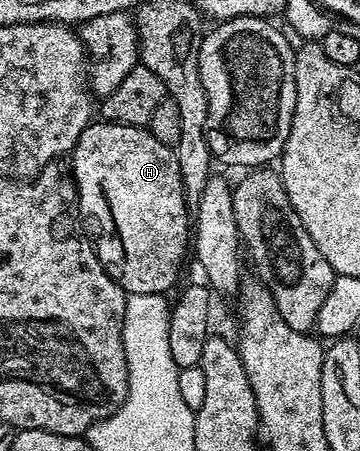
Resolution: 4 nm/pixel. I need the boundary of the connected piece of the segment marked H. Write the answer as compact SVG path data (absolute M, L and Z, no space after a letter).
M101 119L95 120L93 123L86 126L85 131L80 135L80 139L72 150L72 158L74 157L74 169L72 165L72 177L77 182L81 177L84 177L84 173L92 173L94 177L100 177L102 185L106 187L106 193L110 195L110 199L104 199L104 205L108 205L110 215L116 215L116 223L120 225L126 225L128 231L122 231L118 233L122 237L122 243L126 243L126 273L124 275L124 288L122 289L126 294L131 293L161 293L163 295L169 294L169 289L173 287L178 281L178 272L182 269L182 260L185 259L186 253L188 257L188 246L192 241L192 217L188 212L188 206L186 203L186 192L182 186L182 180L180 179L180 163L178 162L177 152L171 146L160 143L160 139L156 139L150 134L149 128L141 125L117 125L111 121L104 121Z

